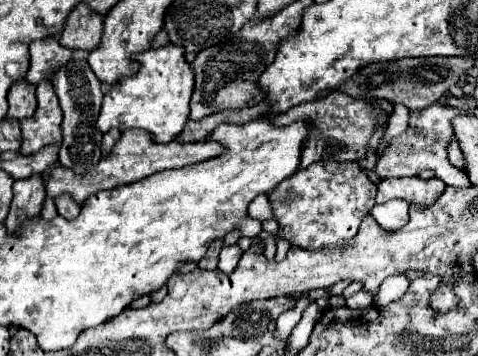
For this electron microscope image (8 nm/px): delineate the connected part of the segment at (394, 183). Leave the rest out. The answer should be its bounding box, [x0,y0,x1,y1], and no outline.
[377,178,445,208]

